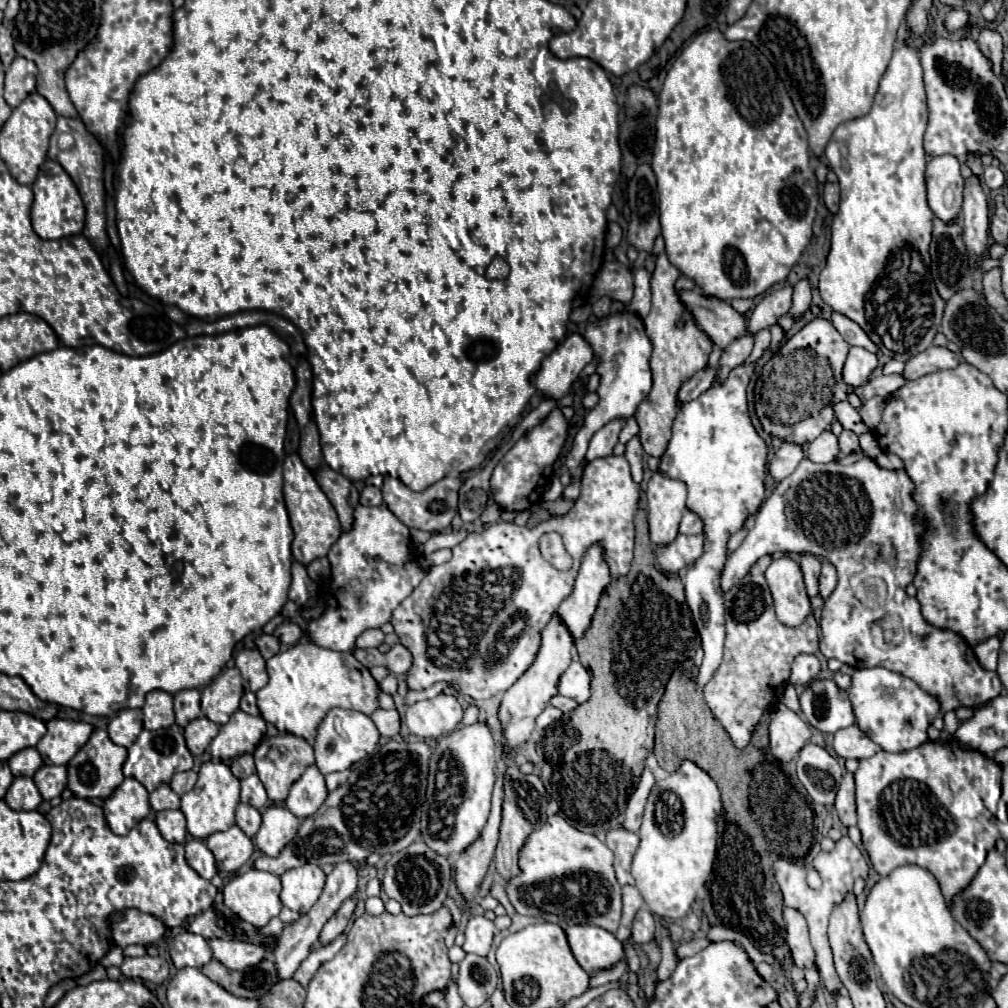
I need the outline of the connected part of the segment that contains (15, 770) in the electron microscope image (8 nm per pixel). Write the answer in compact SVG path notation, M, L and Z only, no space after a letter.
M27 747L27 749L19 751L19 753L15 753L7 763L9 763L11 773L15 777L21 777L21 775L33 777L35 771L43 765L43 759L41 759L41 753L35 747Z

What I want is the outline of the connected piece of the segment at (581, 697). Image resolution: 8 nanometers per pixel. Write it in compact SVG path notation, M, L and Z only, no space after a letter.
M573 661L559 679L557 691L559 695L571 697L577 703L585 703L589 699L589 679L589 671L579 661Z

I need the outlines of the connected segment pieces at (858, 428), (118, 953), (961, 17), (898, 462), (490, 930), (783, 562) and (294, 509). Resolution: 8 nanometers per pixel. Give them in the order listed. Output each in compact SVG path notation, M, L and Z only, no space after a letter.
M841 401L841 403L835 405L835 415L837 415L839 423L841 423L845 429L849 429L849 431L853 431L853 433L857 433L857 435L861 435L861 433L867 431L867 429L865 429L865 423L863 423L861 417L859 417L859 413L857 413L847 401Z
M111 947L109 951L107 951L107 955L99 961L103 967L109 967L109 965L121 965L121 961L123 961L123 951L119 949L119 947Z
M953 9L953 11L945 17L945 25L947 25L949 31L957 31L957 29L965 27L967 21L969 21L969 19L967 19L967 13L965 13L965 11L957 11L957 9Z
M881 451L875 461L877 461L877 465L883 467L883 469L905 469L903 459L897 457L897 455L893 455L893 453L887 453L887 451Z
M471 915L465 929L465 943L463 943L465 953L475 953L485 957L489 953L493 933L495 933L493 921L485 919L483 915Z
M793 557L773 559L765 571L771 595L775 599L775 613L785 625L801 625L811 613L811 603L805 593L803 573Z
M297 453L285 457L283 496L285 505L287 505L287 513L289 513L289 521L291 521L291 527L295 533L295 539L291 543L293 559L301 565L309 565L315 559L325 557L329 553L331 545L339 539L341 525L339 525L339 519L337 519L337 513L335 513L331 501L327 499L323 489L319 489L319 483L315 481L313 473L303 465L303 461L299 459Z

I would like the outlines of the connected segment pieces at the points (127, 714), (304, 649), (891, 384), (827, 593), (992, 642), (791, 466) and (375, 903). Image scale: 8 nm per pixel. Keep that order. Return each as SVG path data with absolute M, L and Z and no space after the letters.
M123 709L119 711L107 727L107 733L113 743L121 747L131 747L137 735L143 731L143 713L141 709Z
M313 641L297 643L267 659L267 673L269 683L255 693L261 717L281 733L291 733L307 741L315 737L319 723L331 707L355 709L365 715L371 715L379 707L377 681L371 673L365 667L361 673L361 663L351 653L331 651Z
M879 375L879 377L873 377L865 389L863 389L863 395L867 399L879 395L879 397L889 397L891 393L895 393L897 389L901 389L905 385L905 379L903 375Z
M823 563L821 577L819 577L819 595L823 599L827 599L827 597L831 597L835 587L837 587L837 571L831 563Z
M991 637L985 643L975 647L975 655L983 669L995 671L997 669L997 657L999 657L999 637Z
M781 443L779 451L773 455L771 463L769 463L769 475L775 481L781 481L783 477L787 477L789 473L795 471L795 467L799 465L799 461L803 459L803 451L799 445L793 443Z
M369 897L365 901L365 913L369 913L369 915L381 915L383 911L385 911L385 905L383 905L383 901L379 897Z

